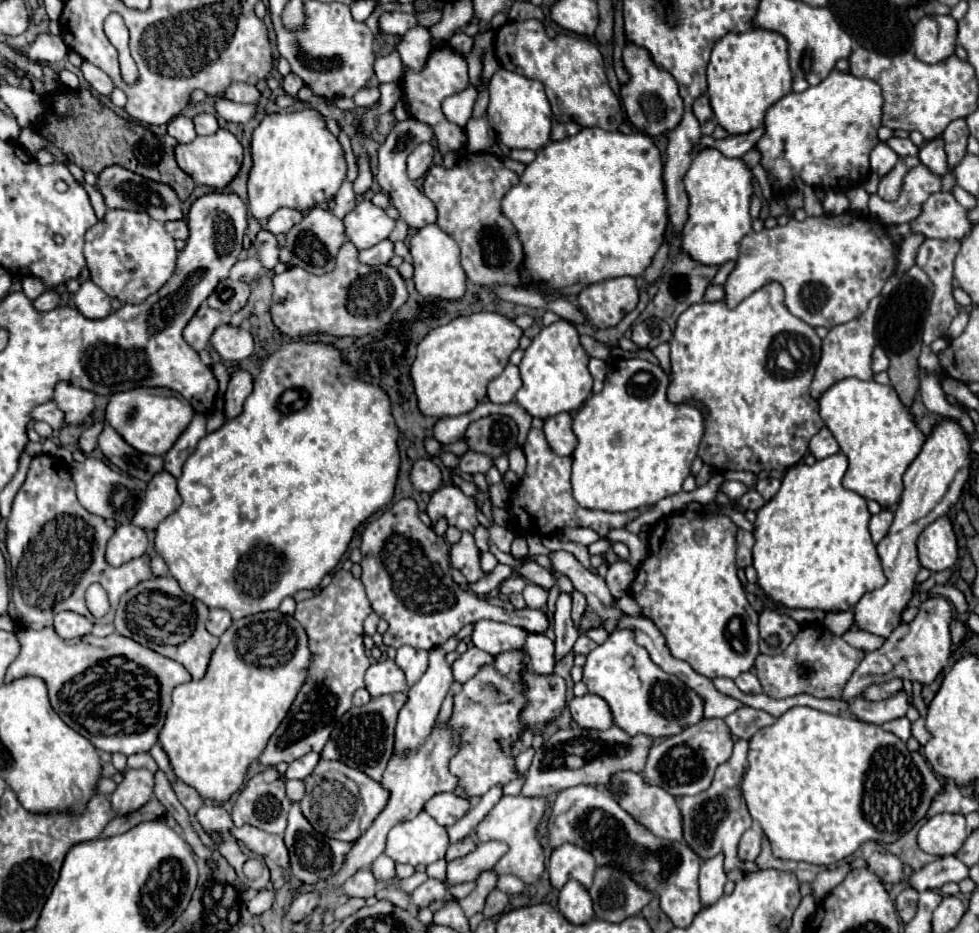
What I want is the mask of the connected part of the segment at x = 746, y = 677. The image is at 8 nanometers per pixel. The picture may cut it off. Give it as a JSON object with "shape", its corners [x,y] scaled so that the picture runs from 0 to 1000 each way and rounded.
{"shape":[[[759,720],[751,727],[751,733],[755,740],[759,740],[761,744],[777,744],[777,731],[771,725],[771,720]]]}

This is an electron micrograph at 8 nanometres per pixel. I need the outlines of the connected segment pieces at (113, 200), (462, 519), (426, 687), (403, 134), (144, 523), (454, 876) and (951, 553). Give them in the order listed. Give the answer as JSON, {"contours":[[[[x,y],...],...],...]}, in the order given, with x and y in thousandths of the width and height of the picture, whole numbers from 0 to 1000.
{"contours":[[[[113,178],[107,180],[101,186],[101,195],[99,202],[105,206],[109,223],[128,223],[128,225],[144,225],[150,227],[152,232],[156,232],[162,238],[173,238],[173,236],[185,236],[187,234],[187,225],[185,225],[185,214],[181,212],[181,208],[175,204],[175,199],[164,197],[164,195],[156,195],[150,193],[138,184],[132,184],[128,180],[122,178]]],[[[453,521],[440,532],[436,551],[442,559],[457,555],[461,564],[467,564],[471,570],[483,572],[487,566],[485,544],[485,534],[475,532],[467,521]]],[[[450,692],[440,695],[438,697],[438,716],[436,720],[428,727],[428,731],[424,731],[418,740],[416,740],[416,752],[414,757],[408,761],[408,770],[406,770],[406,780],[403,780],[403,804],[406,806],[418,806],[428,802],[428,797],[438,789],[440,780],[444,778],[448,759],[453,748],[457,746],[459,737],[463,733],[463,718],[461,712],[457,712],[455,707],[455,699]]],[[[418,126],[414,131],[406,131],[406,135],[399,139],[399,144],[395,146],[395,150],[391,152],[391,156],[387,159],[387,184],[385,184],[385,195],[387,199],[397,208],[401,221],[408,225],[410,234],[416,238],[418,244],[434,244],[436,240],[442,240],[446,236],[446,225],[444,225],[444,219],[432,210],[424,199],[422,195],[418,193],[416,189],[416,182],[414,182],[414,171],[416,167],[422,163],[422,159],[430,152],[440,152],[442,150],[442,137],[434,131],[428,131],[424,126]]],[[[173,506],[156,510],[148,525],[148,538],[136,555],[136,562],[146,568],[158,568],[173,551],[177,551],[185,540],[181,527],[181,514]]],[[[487,902],[487,909],[479,913],[475,920],[467,920],[457,926],[457,945],[485,945],[493,935],[504,932],[518,911],[520,907],[516,902]]],[[[961,553],[953,562],[949,562],[939,574],[937,587],[939,587],[941,607],[949,609],[951,613],[961,613],[971,609],[980,596],[971,555]]]]}

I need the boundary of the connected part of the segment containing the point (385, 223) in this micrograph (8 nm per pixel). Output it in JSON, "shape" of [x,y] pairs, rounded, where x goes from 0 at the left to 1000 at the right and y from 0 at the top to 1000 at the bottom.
{"shape":[[[371,214],[363,221],[361,227],[352,232],[352,244],[356,257],[367,266],[379,266],[393,257],[403,244],[403,236],[395,232],[395,227],[383,221],[379,214]]]}

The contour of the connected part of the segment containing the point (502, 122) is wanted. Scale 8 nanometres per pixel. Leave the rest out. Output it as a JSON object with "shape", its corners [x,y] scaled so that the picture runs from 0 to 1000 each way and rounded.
{"shape":[[[510,73],[499,86],[499,116],[497,126],[508,148],[518,159],[553,161],[563,150],[563,114],[557,94],[549,86],[538,86],[526,77]]]}

